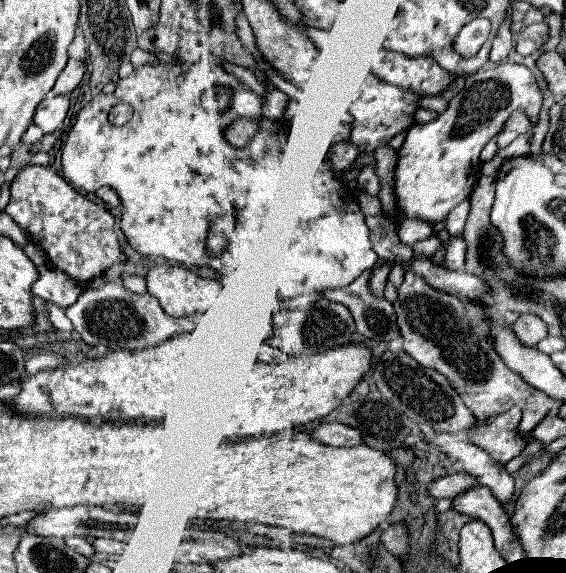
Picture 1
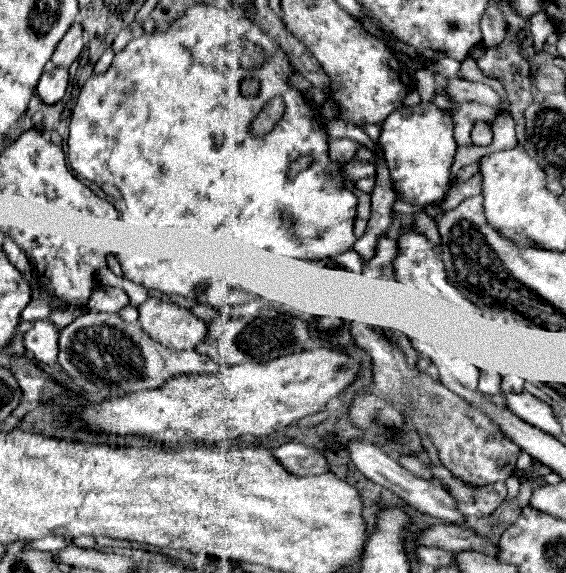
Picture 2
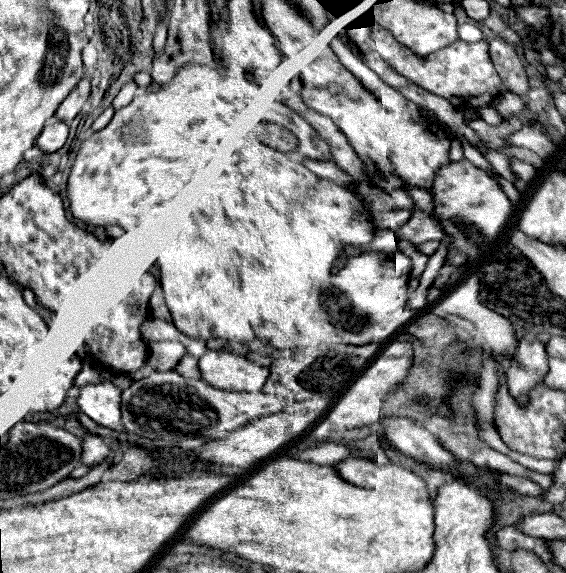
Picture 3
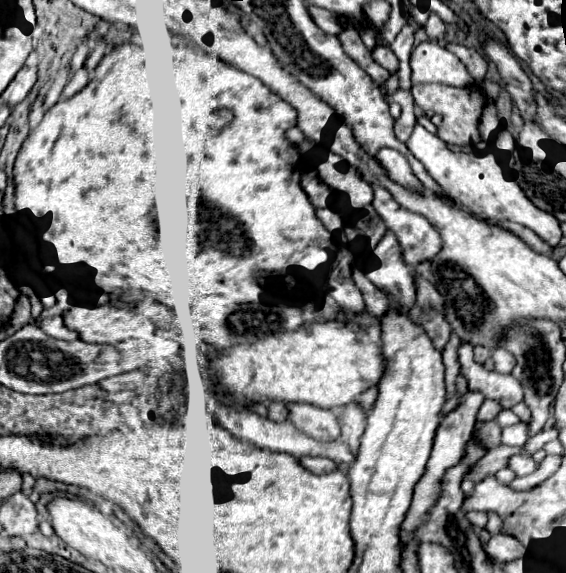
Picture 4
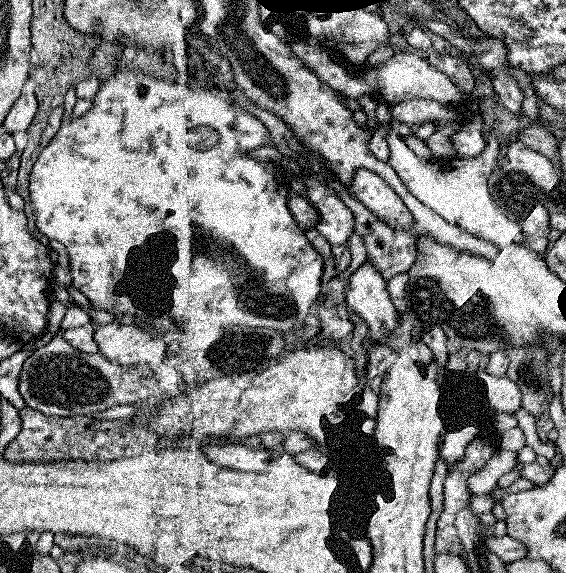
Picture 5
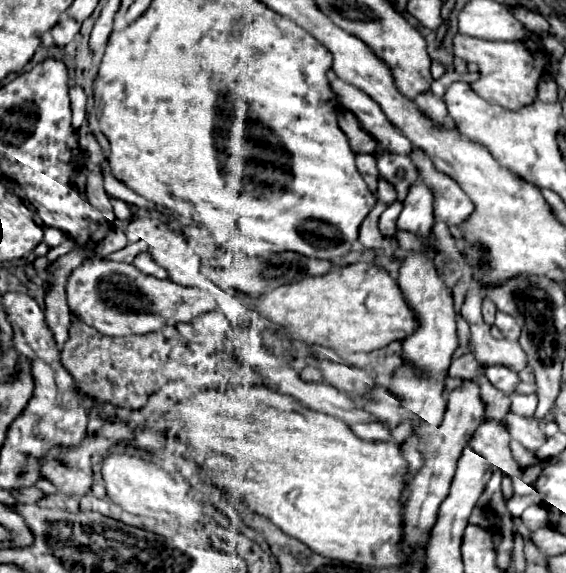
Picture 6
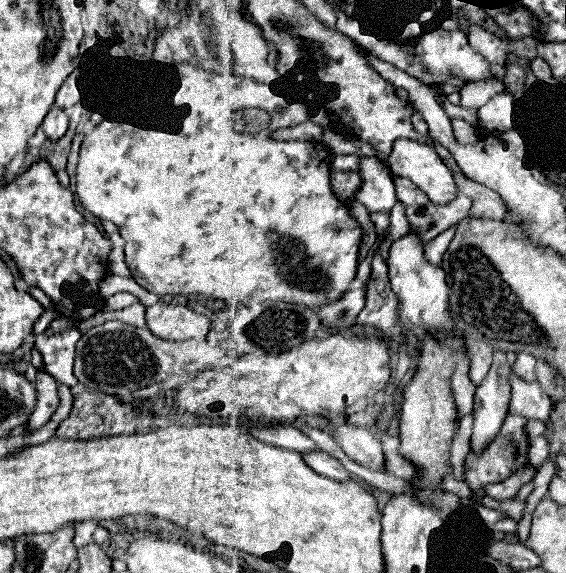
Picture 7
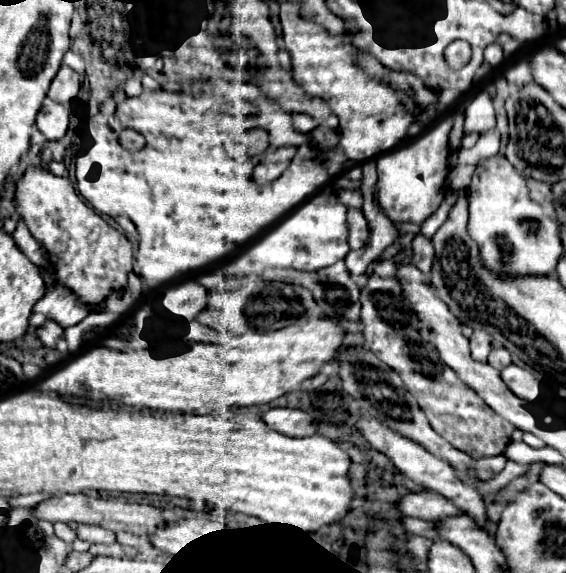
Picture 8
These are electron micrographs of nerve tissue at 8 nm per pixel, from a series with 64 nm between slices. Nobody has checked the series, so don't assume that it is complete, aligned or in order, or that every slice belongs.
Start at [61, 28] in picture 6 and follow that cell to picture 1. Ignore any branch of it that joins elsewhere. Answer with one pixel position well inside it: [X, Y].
[52, 112]

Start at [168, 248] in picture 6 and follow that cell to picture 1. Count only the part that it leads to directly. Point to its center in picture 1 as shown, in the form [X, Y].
[181, 292]

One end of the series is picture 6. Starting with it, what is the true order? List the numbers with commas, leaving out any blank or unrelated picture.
6, 4, 5, 7, 3, 2, 8, 1

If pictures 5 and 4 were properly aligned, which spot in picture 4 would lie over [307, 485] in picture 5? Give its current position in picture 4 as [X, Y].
[296, 487]

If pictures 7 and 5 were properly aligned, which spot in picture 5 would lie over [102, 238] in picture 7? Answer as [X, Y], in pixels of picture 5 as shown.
[53, 260]

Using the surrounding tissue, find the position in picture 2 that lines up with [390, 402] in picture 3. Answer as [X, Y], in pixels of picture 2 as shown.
[345, 412]

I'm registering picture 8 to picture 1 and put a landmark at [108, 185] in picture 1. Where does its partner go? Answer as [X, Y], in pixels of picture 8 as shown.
[128, 212]

